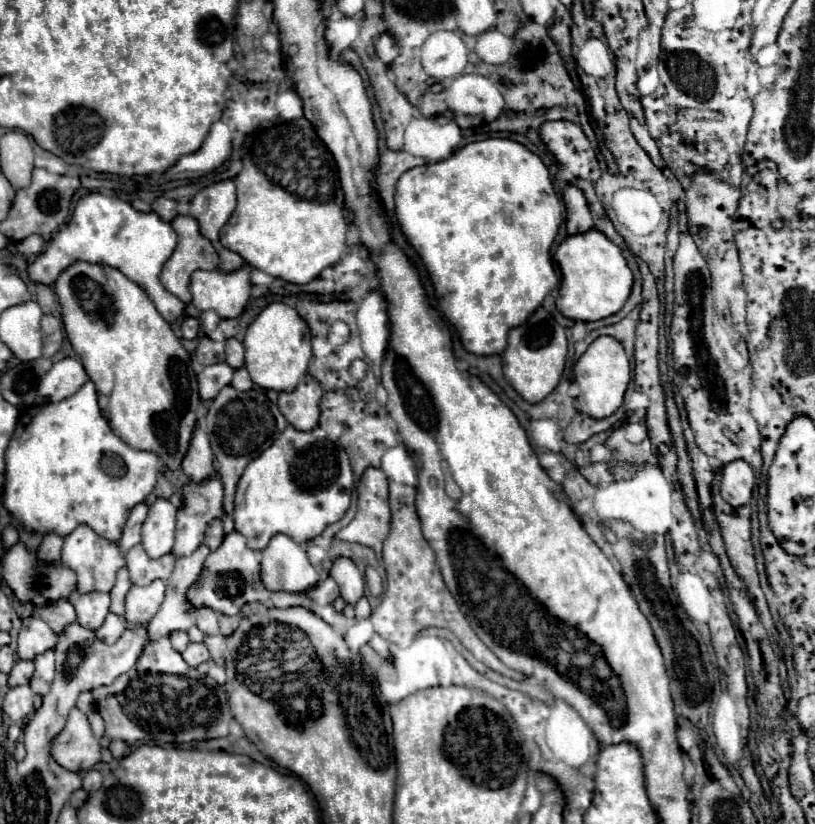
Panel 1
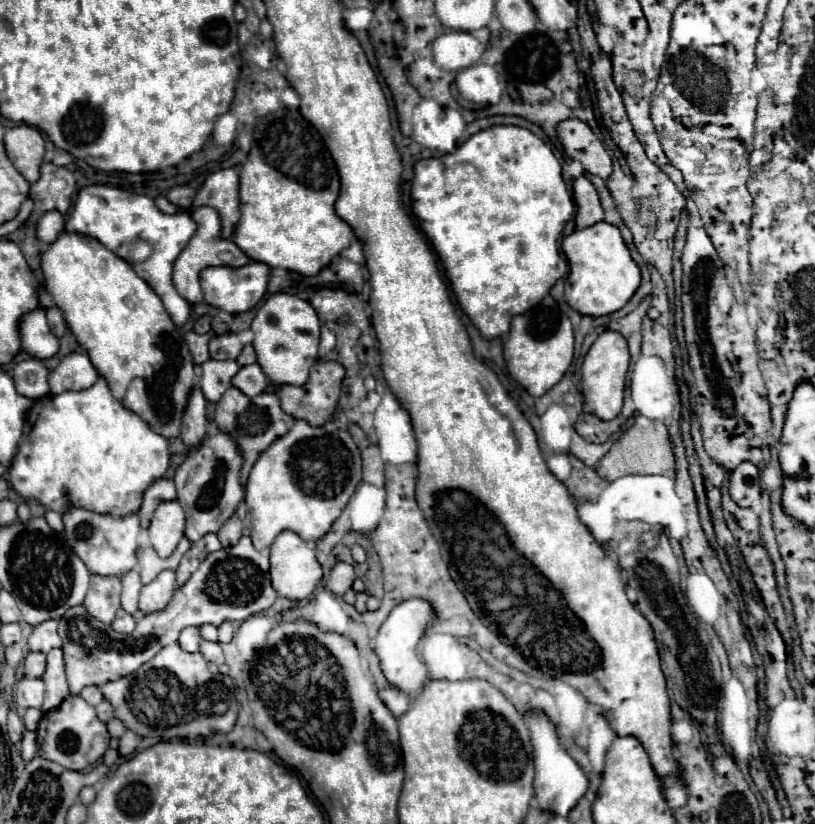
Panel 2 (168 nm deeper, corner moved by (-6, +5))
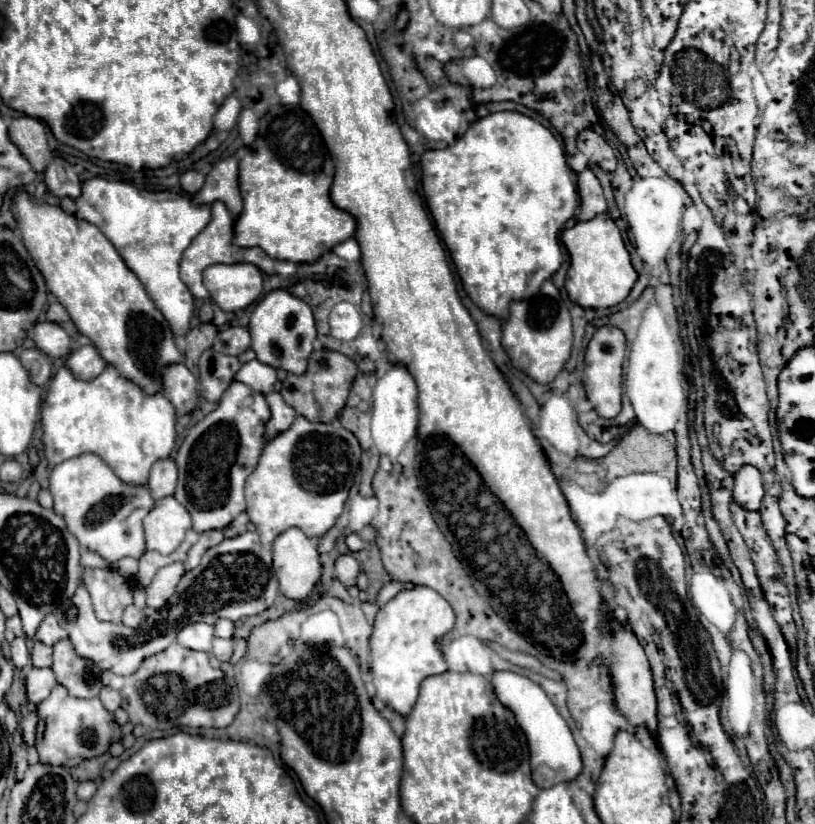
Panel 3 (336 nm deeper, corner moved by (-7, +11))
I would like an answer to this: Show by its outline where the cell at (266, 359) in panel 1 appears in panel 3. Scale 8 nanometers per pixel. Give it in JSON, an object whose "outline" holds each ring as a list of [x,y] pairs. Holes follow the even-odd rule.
{"outline":[[[274,289],[262,297],[258,307],[250,317],[248,331],[252,335],[252,349],[256,351],[258,361],[272,365],[274,369],[284,369],[294,375],[304,375],[308,367],[308,357],[314,351],[316,341],[316,323],[312,309],[300,297],[284,289]]]}

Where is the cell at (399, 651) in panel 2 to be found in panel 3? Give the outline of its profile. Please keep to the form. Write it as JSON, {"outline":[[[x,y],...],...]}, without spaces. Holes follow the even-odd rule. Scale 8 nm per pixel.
{"outline":[[[416,585],[412,589],[402,589],[394,599],[380,607],[370,637],[372,653],[372,683],[376,687],[376,697],[386,703],[386,707],[408,715],[416,703],[420,683],[430,675],[444,673],[446,661],[438,649],[438,639],[454,627],[454,611],[442,595],[430,587]]]}

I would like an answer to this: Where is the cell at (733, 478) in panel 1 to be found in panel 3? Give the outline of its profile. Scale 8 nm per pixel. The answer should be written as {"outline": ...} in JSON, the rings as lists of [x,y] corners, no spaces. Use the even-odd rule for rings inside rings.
{"outline":[[[744,465],[734,475],[734,501],[744,509],[756,511],[760,509],[762,497],[764,497],[764,487],[760,471],[752,465]]]}

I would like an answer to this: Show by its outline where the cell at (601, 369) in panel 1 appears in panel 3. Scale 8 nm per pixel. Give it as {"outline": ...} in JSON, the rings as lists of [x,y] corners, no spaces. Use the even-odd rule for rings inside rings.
{"outline":[[[604,325],[600,327],[594,337],[588,343],[586,349],[586,361],[584,361],[584,389],[588,383],[588,401],[592,403],[592,407],[598,411],[598,415],[602,415],[604,419],[612,419],[618,415],[618,411],[622,409],[620,401],[622,401],[622,363],[624,363],[624,355],[626,355],[626,337],[618,327],[612,325]]]}

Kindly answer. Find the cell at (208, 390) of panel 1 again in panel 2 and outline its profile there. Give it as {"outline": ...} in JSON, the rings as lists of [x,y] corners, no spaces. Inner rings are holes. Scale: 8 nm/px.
{"outline":[[[209,359],[201,365],[201,391],[207,401],[217,403],[219,397],[231,387],[231,379],[239,371],[239,365],[235,361],[215,361]]]}

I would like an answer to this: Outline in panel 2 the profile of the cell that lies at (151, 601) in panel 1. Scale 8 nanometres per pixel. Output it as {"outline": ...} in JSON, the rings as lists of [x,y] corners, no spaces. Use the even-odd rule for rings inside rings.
{"outline":[[[161,571],[149,585],[143,587],[141,599],[139,599],[139,609],[143,613],[153,613],[165,609],[165,605],[171,601],[173,591],[175,591],[175,571]]]}

